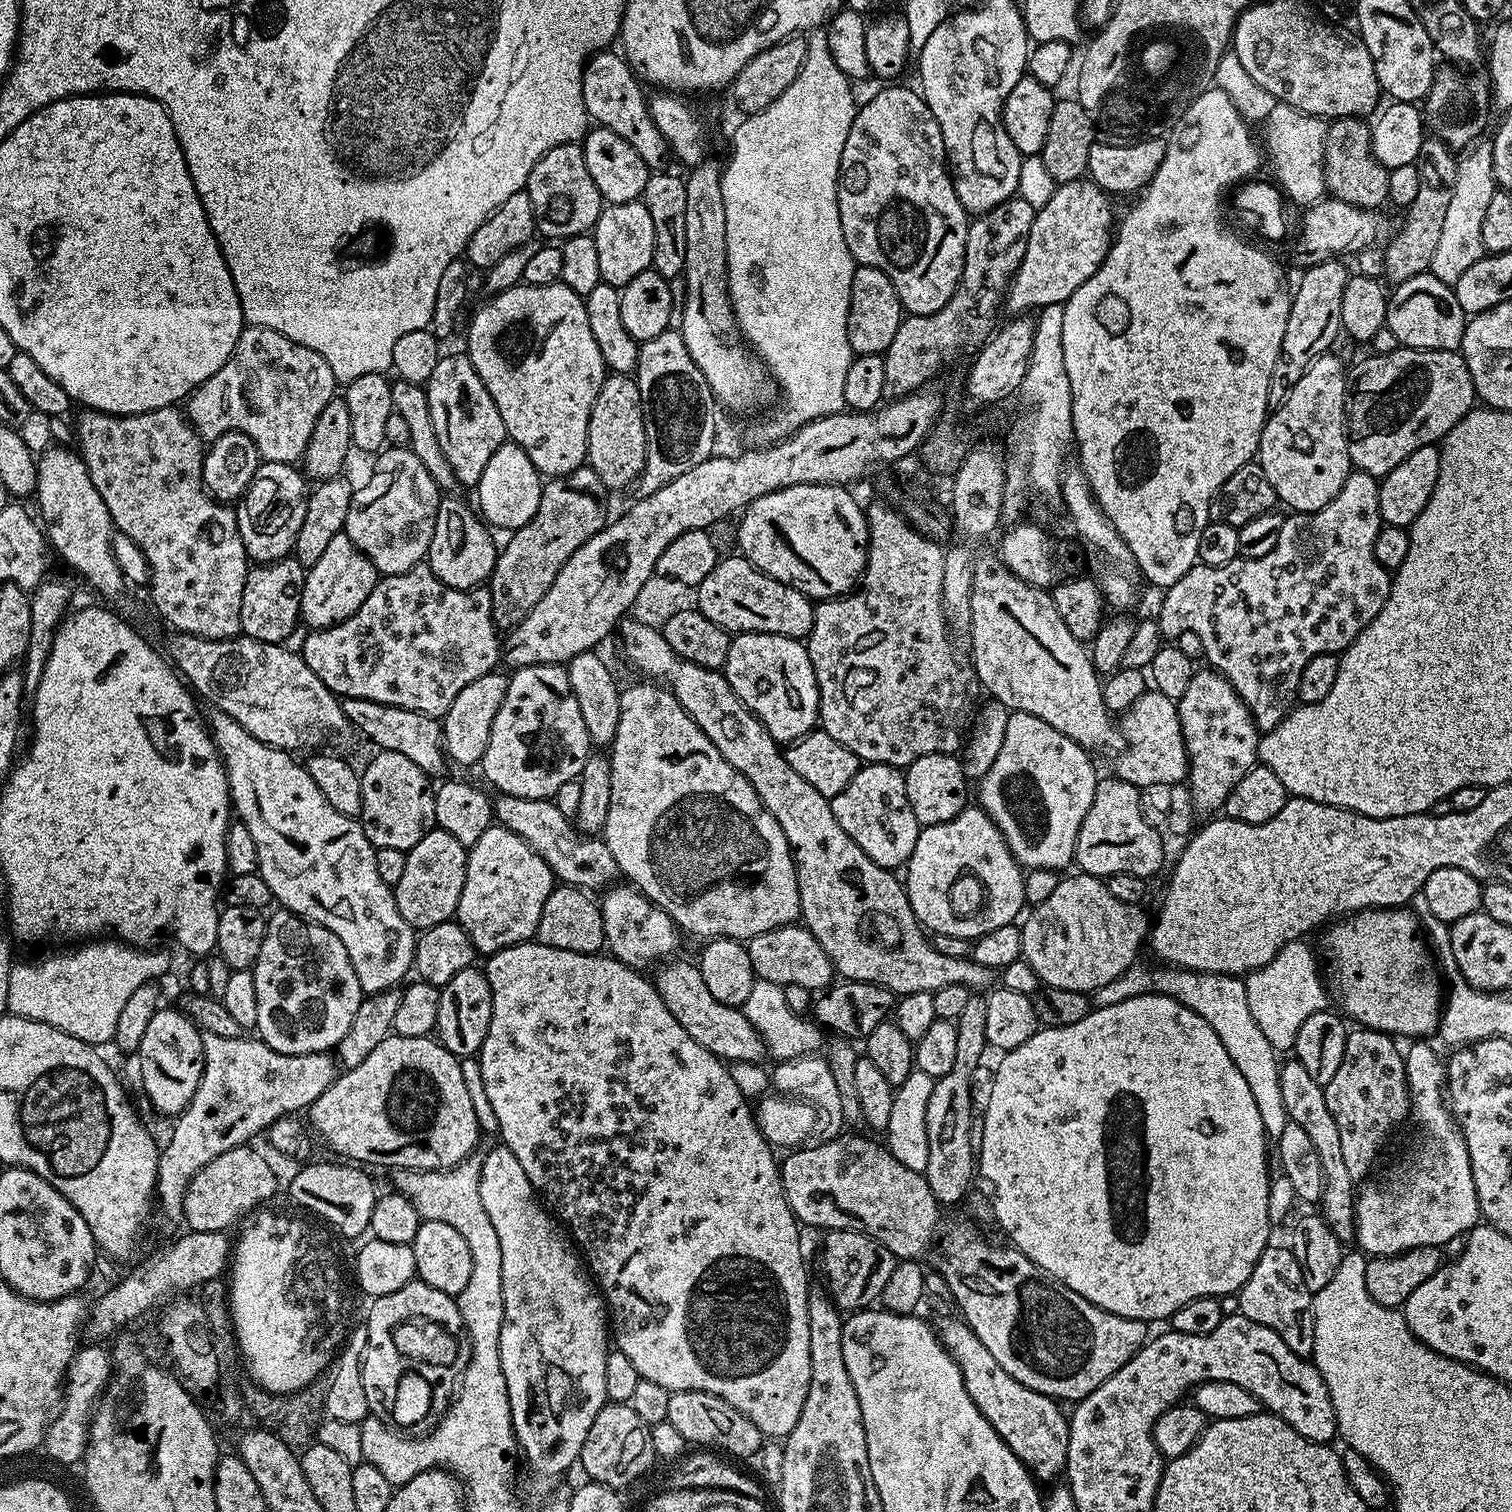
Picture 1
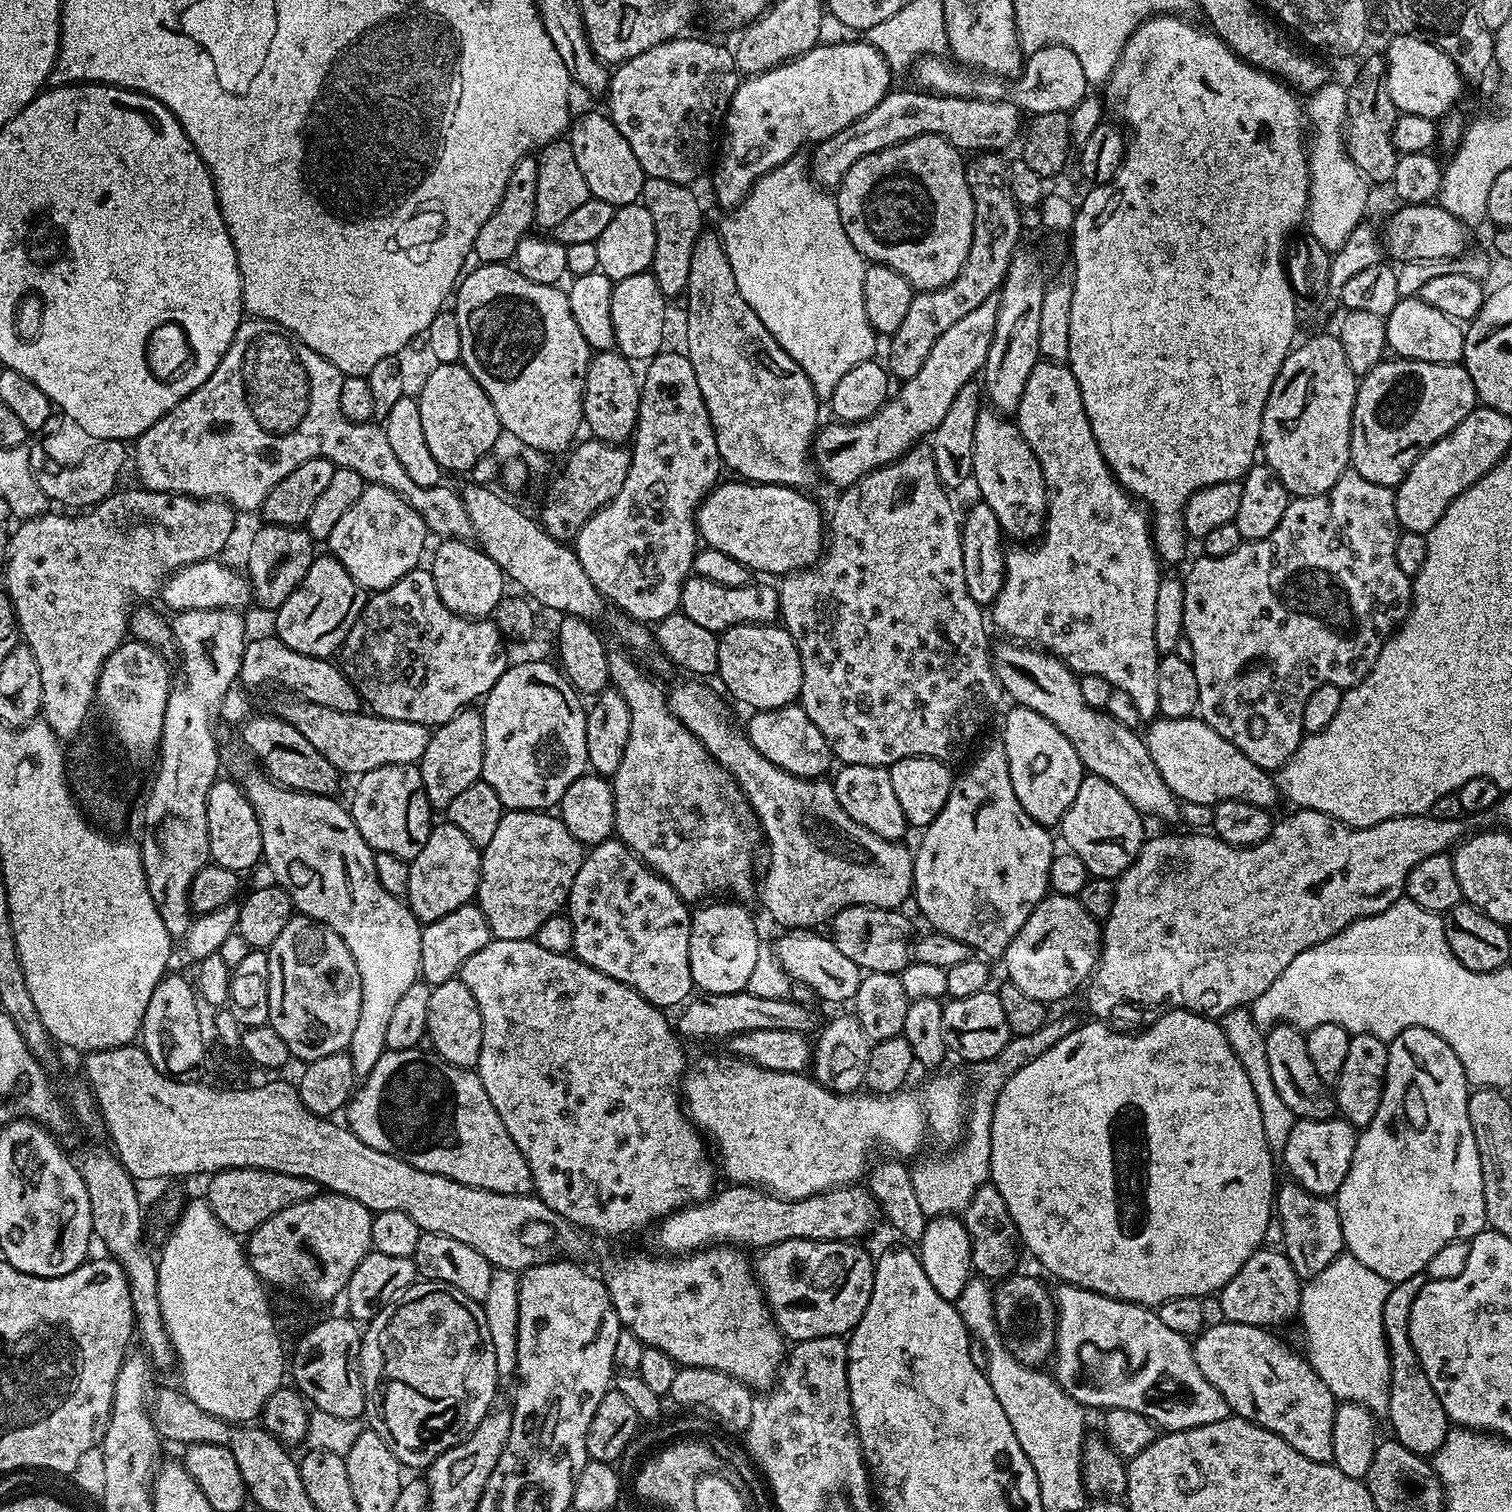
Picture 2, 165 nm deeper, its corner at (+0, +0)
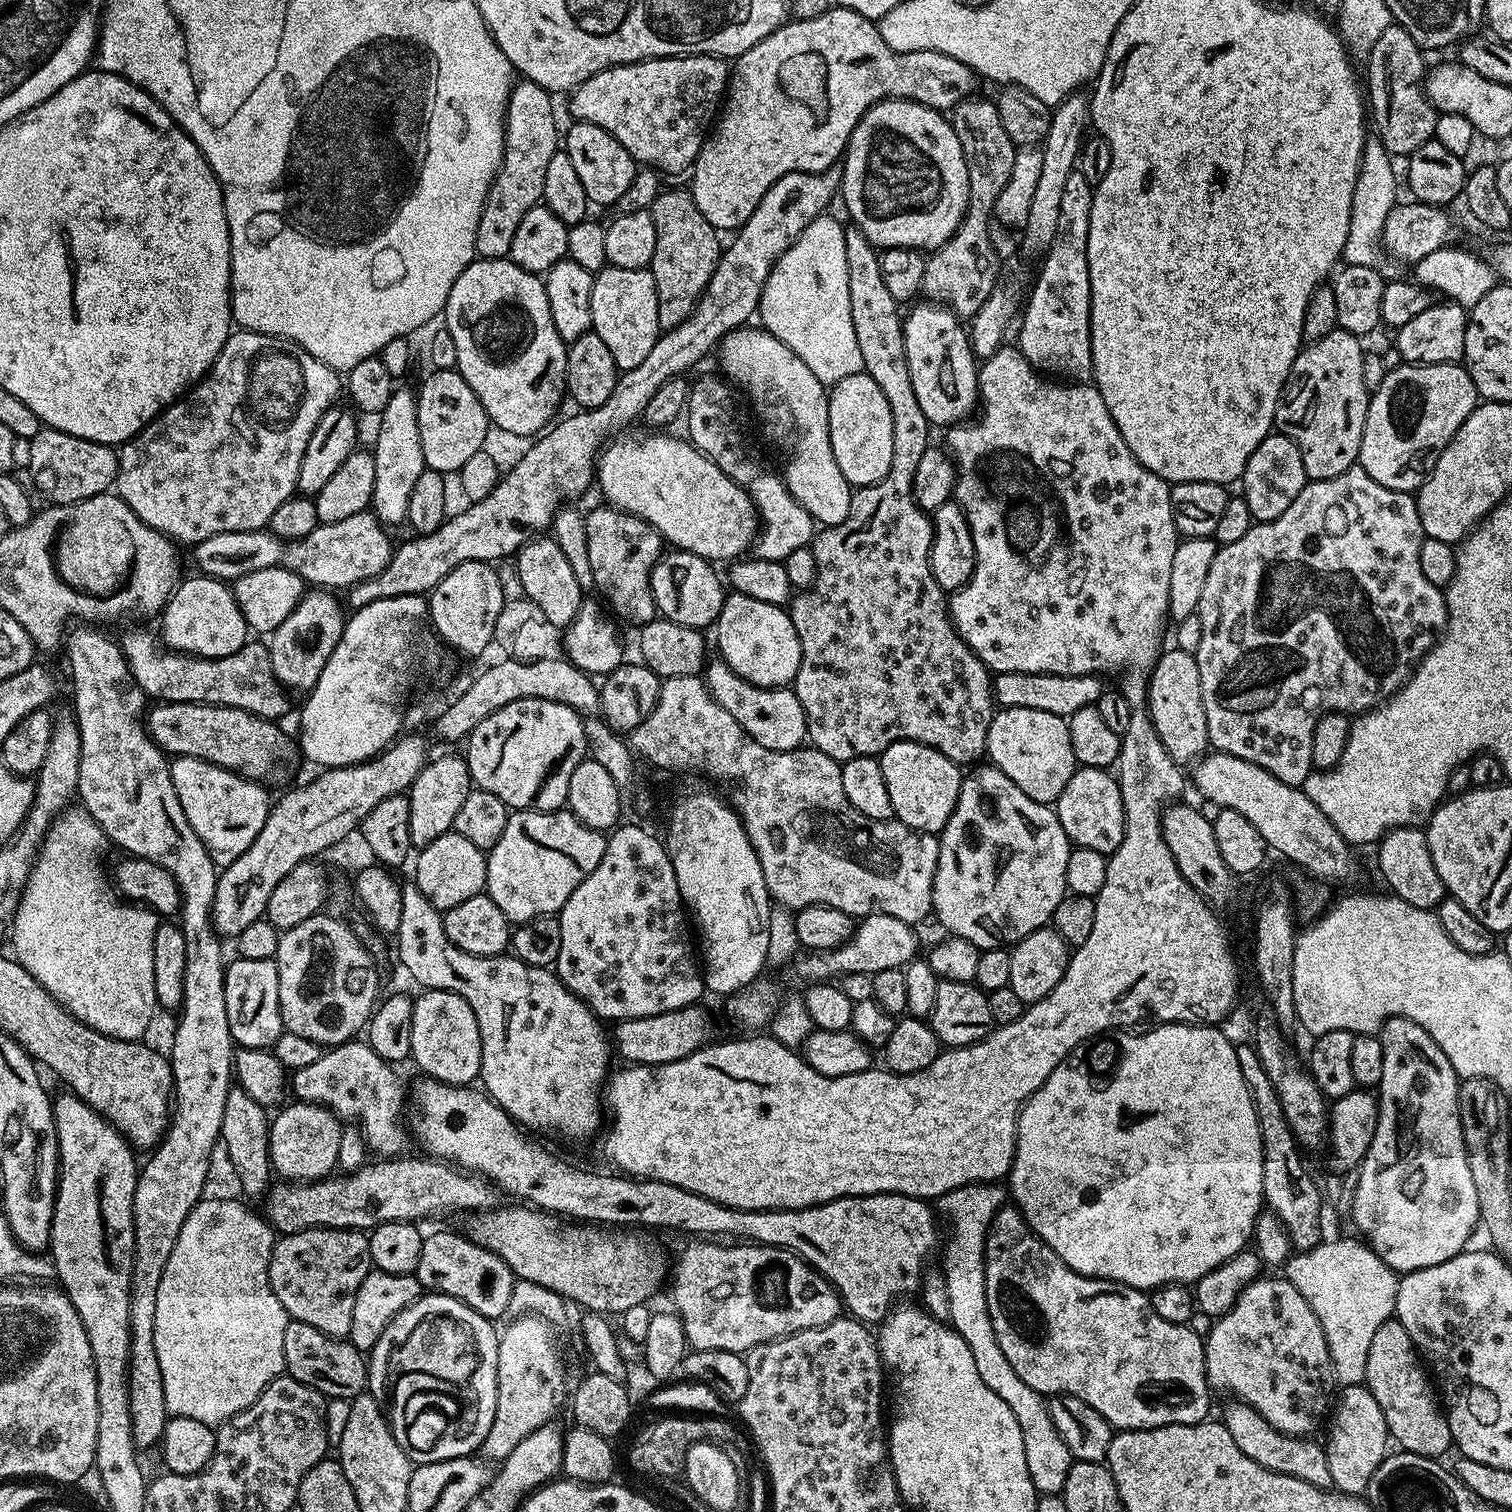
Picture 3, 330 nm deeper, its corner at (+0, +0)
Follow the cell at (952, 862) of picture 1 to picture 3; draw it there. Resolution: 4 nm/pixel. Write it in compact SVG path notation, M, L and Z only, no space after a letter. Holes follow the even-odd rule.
M984 762L979 766L973 767L969 772L972 773L969 776L967 773L961 779L958 802L954 806L946 826L938 833L940 849L938 850L938 864L934 870L932 912L934 916L940 919L940 924L945 928L943 930L945 933L958 938L966 938L966 942L974 942L974 946L978 946L982 950L1014 946L1022 938L1030 935L1031 932L1036 932L1040 928L1045 927L1051 921L1058 902L1062 902L1062 898L1068 892L1066 858L1070 858L1073 845L1068 839L1066 830L1062 830L1062 822L1056 817L1055 807L1034 802L1034 798L1026 798L1026 794L1022 794L1022 790L1018 790L1018 786L1014 786L1014 782L1010 782L1010 778L1006 778L1006 774L1002 774L1002 770L996 767L995 764Z

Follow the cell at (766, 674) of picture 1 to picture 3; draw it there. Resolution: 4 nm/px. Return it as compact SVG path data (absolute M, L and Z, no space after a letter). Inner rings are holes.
M729 591L716 616L714 633L719 659L756 688L786 688L795 681L802 662L802 646L791 615L784 608Z

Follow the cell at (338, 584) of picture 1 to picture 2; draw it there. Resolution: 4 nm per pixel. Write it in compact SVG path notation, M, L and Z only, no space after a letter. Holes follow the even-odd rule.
M331 554L317 555L310 570L306 570L306 578L302 578L298 590L294 590L294 594L290 594L290 598L286 598L286 602L275 609L275 635L290 650L298 650L298 654L331 657L339 653L340 643L364 609L365 599L365 589L354 582L354 578L350 578L342 562L338 562Z

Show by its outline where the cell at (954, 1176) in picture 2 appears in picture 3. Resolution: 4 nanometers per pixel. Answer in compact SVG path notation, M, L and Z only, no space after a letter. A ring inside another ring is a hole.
M996 1182L967 1184L939 1197L939 1215L948 1219L946 1243L942 1248L942 1267L946 1291L950 1297L949 1321L966 1342L966 1346L970 1346L970 1354L974 1354L974 1363L982 1382L986 1382L986 1386L990 1386L990 1390L994 1390L994 1394L998 1394L998 1398L1002 1398L1002 1402L1010 1406L1010 1414L1018 1418L1018 1430L1022 1430L1022 1446L1026 1446L1026 1470L1030 1470L1030 1482L1034 1482L1040 1496L1054 1496L1063 1493L1066 1474L1070 1474L1074 1463L1072 1455L1066 1442L1062 1442L1058 1430L1054 1428L1045 1397L1026 1386L1026 1382L1022 1382L1022 1378L1014 1374L1014 1366L1010 1366L1006 1354L1002 1354L1002 1346L998 1346L998 1338L994 1334L994 1322L990 1322L990 1306L986 1306L984 1247L992 1219L1005 1204L1005 1189Z

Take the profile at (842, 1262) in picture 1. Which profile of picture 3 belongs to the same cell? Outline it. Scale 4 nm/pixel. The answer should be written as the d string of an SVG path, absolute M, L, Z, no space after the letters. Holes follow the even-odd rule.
M700 1238L681 1254L680 1265L674 1268L674 1276L675 1272L672 1300L676 1303L675 1311L684 1323L688 1346L693 1352L713 1348L744 1354L768 1340L807 1328L821 1328L842 1316L840 1295L830 1281L787 1248L773 1248L755 1242L709 1242Z

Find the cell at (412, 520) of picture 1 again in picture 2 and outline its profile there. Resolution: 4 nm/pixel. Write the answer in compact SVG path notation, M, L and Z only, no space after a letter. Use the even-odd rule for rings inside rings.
M368 484L362 498L342 514L338 526L330 530L326 541L327 551L369 593L381 592L394 586L411 568L421 563L424 543L430 540L426 522L398 493L381 484Z

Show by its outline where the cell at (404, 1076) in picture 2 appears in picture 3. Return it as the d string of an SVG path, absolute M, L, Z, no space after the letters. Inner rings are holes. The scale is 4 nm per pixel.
M420 1078L416 1085L410 1088L410 1103L407 1105L406 1120L410 1125L411 1135L420 1143L421 1153L429 1157L451 1162L455 1167L461 1170L467 1170L473 1174L479 1174L486 1180L491 1180L501 1193L509 1192L512 1196L517 1196L517 1201L527 1202L531 1207L537 1210L543 1210L553 1213L561 1218L571 1218L576 1222L595 1222L600 1226L615 1226L620 1230L628 1230L631 1224L641 1224L644 1228L669 1228L672 1232L689 1232L692 1238L739 1238L744 1242L755 1242L758 1244L767 1244L773 1248L787 1248L796 1256L800 1256L810 1265L815 1272L825 1276L830 1281L836 1293L840 1295L843 1307L848 1308L855 1319L869 1325L875 1325L883 1321L884 1317L892 1311L897 1302L903 1301L907 1292L915 1293L920 1287L920 1277L929 1263L932 1251L939 1249L942 1244L942 1228L936 1225L938 1221L937 1213L933 1205L927 1200L917 1200L915 1196L900 1196L897 1192L880 1192L876 1196L843 1196L837 1200L831 1200L825 1204L816 1204L812 1208L774 1208L763 1212L754 1210L742 1210L741 1208L727 1208L724 1204L714 1202L710 1198L702 1198L702 1194L694 1194L690 1190L682 1190L682 1186L670 1186L670 1182L658 1182L657 1180L646 1180L643 1178L633 1178L627 1174L615 1174L616 1176L607 1176L604 1172L587 1172L584 1168L575 1168L572 1164L567 1164L564 1160L555 1160L546 1149L538 1144L531 1144L526 1137L518 1131L518 1125L512 1117L506 1115L495 1102L490 1099L483 1091L477 1090L472 1086L457 1086L455 1084L443 1084L437 1080Z

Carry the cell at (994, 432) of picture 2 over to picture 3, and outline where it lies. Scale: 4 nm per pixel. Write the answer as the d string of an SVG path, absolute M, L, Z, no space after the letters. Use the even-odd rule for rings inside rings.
M936 302L917 303L904 321L904 341L906 342L907 366L910 369L910 380L914 394L917 395L918 406L921 407L931 425L954 426L965 421L971 411L975 411L979 401L979 367L975 352L972 351L971 339L961 326L959 317L945 305Z

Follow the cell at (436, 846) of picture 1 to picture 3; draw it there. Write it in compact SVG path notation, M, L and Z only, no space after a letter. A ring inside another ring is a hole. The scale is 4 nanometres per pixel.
M454 830L442 834L442 838L434 838L430 846L419 849L417 856L420 857L416 860L414 883L436 908L453 908L458 906L458 902L466 902L466 898L474 898L485 891L488 865L485 849L474 846L474 842L462 838L462 834Z

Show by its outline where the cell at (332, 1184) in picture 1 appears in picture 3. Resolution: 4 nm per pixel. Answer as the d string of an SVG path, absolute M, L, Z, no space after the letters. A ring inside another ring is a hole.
M311 1228L289 1236L281 1235L275 1241L269 1262L270 1286L289 1317L314 1326L314 1330L322 1330L322 1334L337 1338L347 1338L350 1334L354 1298L358 1294L358 1286L362 1286L371 1271L373 1267L367 1235L354 1228Z

